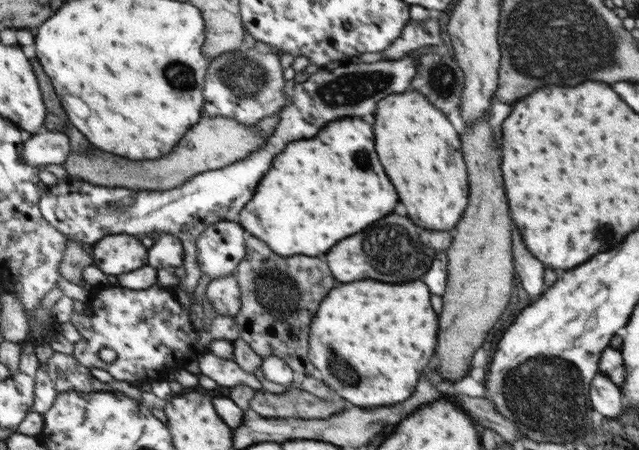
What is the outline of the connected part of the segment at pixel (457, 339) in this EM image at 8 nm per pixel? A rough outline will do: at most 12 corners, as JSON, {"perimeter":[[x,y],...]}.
{"perimeter":[[483,113],[446,249],[436,373],[466,375],[512,293],[510,219]]}

